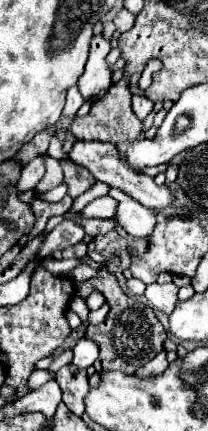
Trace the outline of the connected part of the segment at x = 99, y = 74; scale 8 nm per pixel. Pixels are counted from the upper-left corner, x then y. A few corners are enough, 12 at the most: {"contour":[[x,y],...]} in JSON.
{"contour":[[92,37],[78,89],[86,101],[100,99],[112,85],[106,63],[110,43]]}

